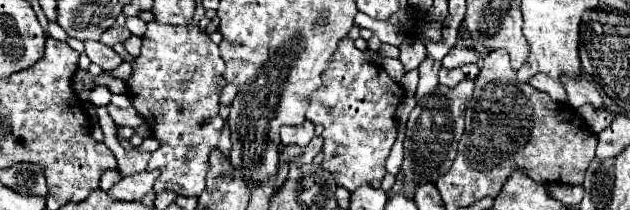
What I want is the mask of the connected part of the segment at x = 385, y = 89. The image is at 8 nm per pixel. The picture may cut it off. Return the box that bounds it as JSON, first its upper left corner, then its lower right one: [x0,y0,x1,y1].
[306,35,405,191]

